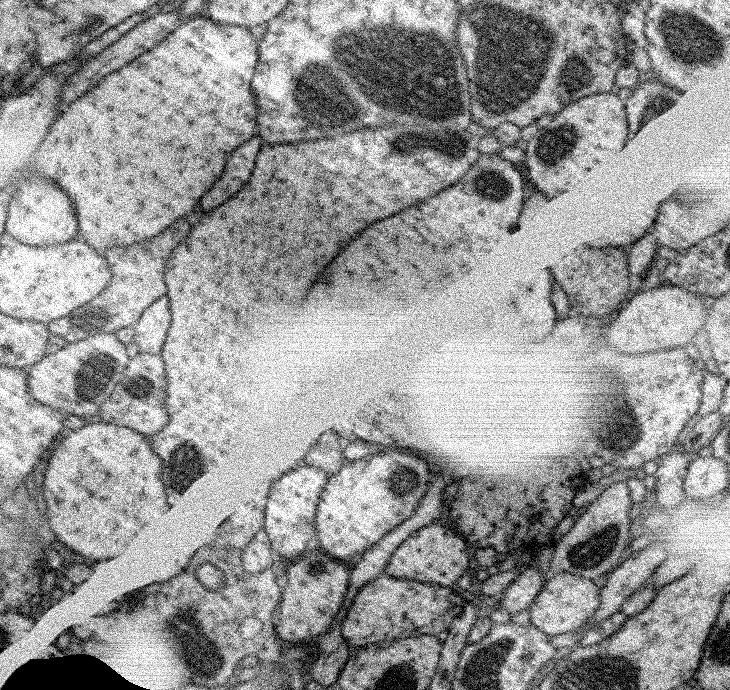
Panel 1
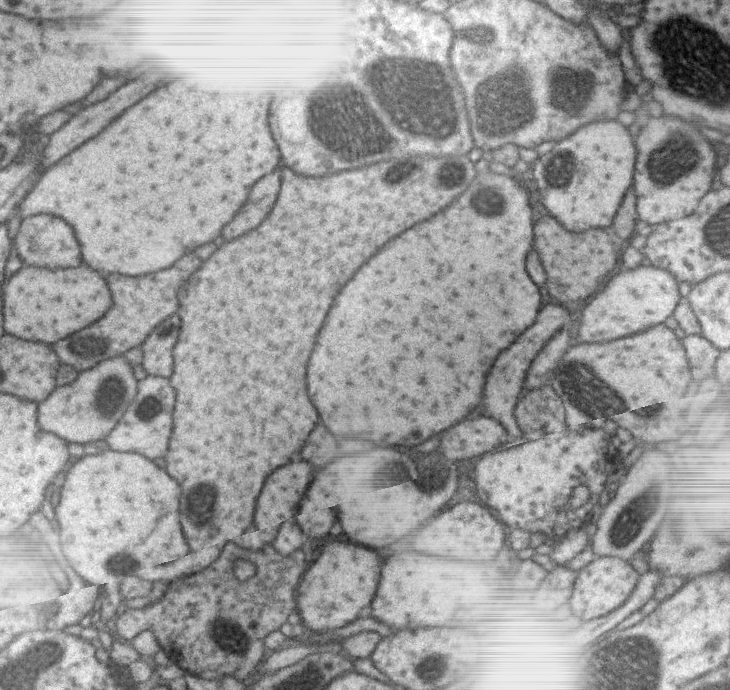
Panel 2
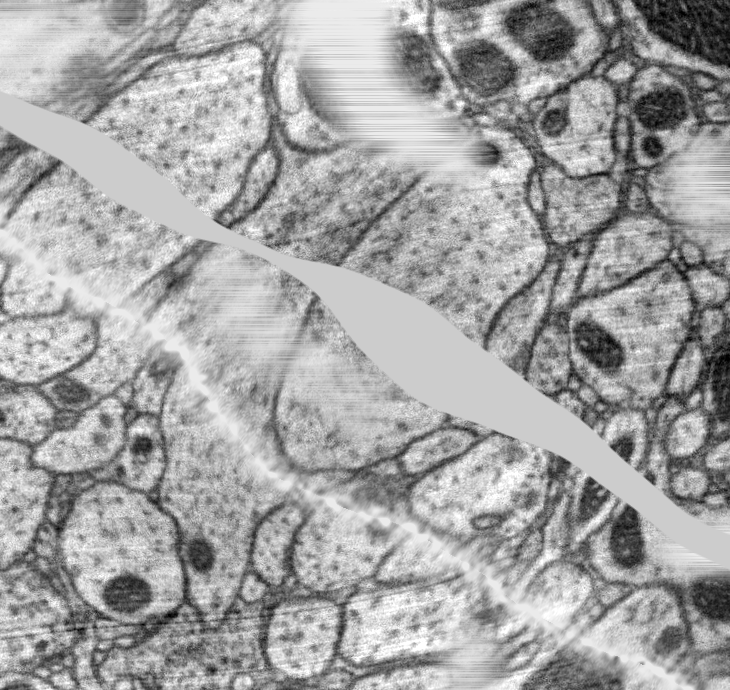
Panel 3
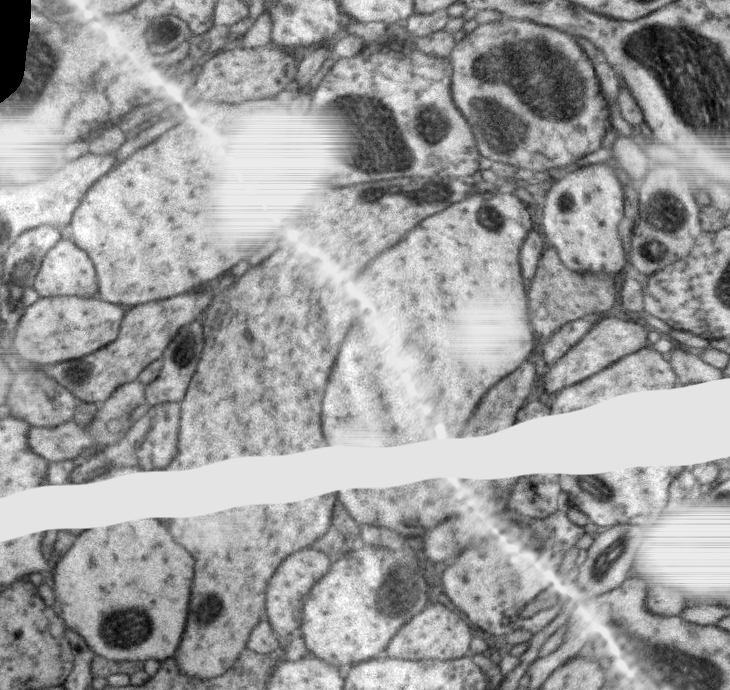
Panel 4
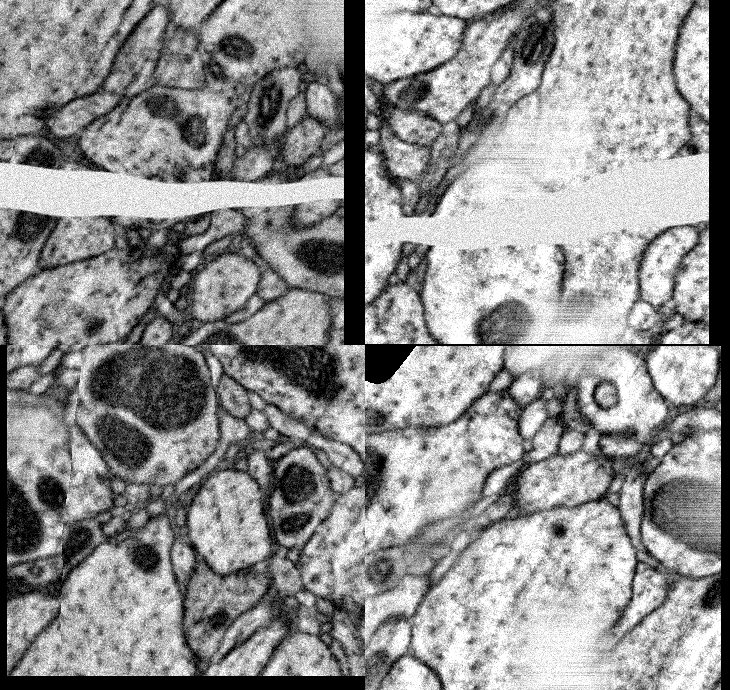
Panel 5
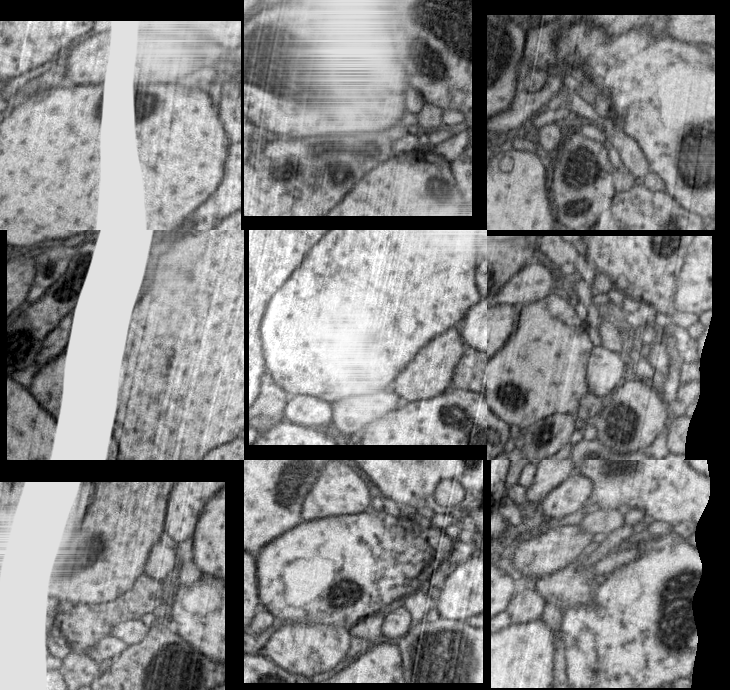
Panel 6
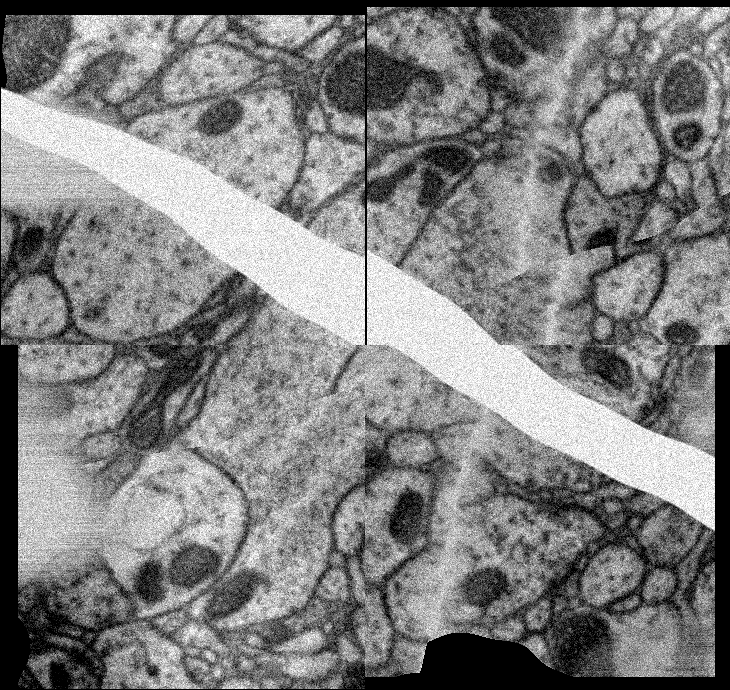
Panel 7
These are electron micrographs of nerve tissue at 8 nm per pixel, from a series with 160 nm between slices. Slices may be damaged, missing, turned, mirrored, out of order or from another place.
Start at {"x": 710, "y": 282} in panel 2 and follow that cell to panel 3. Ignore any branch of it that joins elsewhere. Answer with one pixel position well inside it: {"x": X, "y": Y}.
{"x": 729, "y": 251}

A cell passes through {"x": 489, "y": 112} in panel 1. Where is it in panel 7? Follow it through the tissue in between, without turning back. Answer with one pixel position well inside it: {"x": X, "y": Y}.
{"x": 529, "y": 35}

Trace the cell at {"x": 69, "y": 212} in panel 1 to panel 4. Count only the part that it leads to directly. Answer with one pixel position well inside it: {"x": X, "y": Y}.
{"x": 65, "y": 271}

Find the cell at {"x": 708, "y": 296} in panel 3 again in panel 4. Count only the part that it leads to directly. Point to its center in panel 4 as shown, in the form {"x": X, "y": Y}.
{"x": 691, "y": 370}

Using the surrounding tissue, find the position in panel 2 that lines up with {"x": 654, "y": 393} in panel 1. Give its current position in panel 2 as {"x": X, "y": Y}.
{"x": 643, "y": 372}

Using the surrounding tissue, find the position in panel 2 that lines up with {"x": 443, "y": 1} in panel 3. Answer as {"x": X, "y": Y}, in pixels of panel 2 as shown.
{"x": 453, "y": 38}

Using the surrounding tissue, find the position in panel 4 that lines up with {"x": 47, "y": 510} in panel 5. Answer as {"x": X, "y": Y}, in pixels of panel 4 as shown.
{"x": 418, "y": 141}

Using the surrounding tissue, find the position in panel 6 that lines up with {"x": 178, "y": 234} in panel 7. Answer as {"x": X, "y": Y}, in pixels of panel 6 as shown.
{"x": 79, "y": 175}

